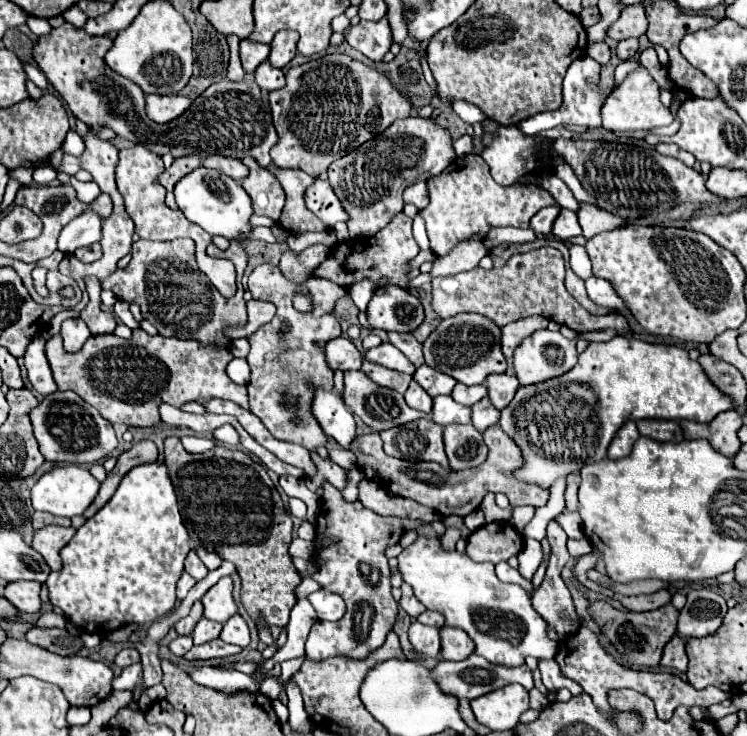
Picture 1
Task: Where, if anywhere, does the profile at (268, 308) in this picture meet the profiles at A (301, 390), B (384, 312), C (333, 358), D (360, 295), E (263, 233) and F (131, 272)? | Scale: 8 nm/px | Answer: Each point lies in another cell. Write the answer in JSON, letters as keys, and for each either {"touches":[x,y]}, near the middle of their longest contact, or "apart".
{"A":{"touches":[269,320]},"B":"apart","C":"apart","D":"apart","E":"apart","F":{"touches":[239,326]}}

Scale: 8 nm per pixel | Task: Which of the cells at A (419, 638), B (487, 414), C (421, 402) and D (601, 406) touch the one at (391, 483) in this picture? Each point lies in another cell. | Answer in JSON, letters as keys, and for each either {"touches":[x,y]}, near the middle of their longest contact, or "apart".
{"A":"apart","B":{"touches":[489,426]},"C":"apart","D":{"touches":[521,461]}}

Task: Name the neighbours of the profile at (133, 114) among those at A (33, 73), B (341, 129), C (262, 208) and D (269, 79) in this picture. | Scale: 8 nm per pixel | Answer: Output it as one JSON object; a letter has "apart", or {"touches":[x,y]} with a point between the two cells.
{"A":{"touches":[44,74]},"B":{"touches":[276,143]},"C":{"touches":[276,180]},"D":{"touches":[258,85]}}

